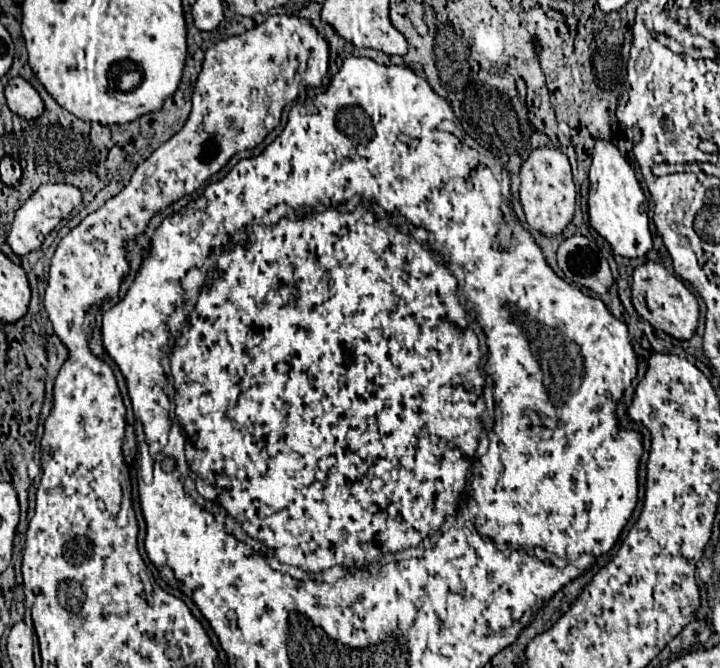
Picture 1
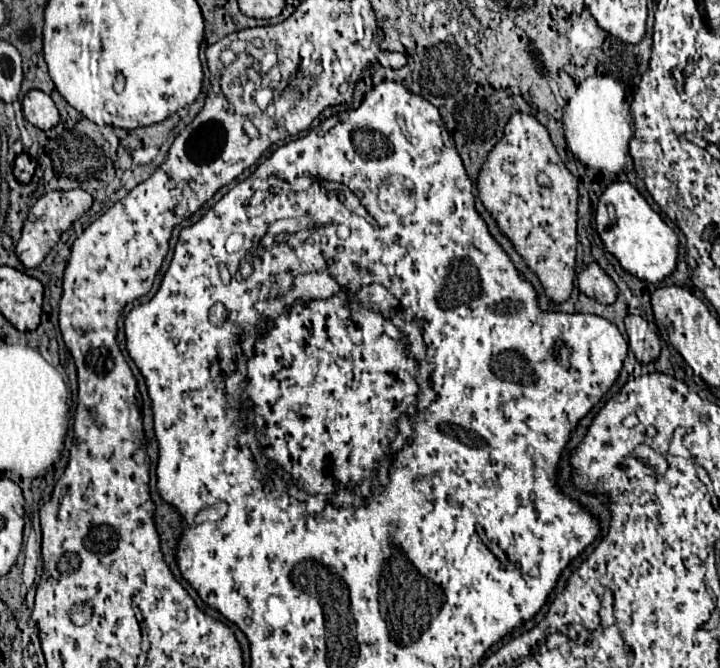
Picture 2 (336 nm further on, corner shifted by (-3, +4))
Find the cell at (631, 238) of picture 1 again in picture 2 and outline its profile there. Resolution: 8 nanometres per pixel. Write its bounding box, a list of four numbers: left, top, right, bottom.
[596,183,678,283]

